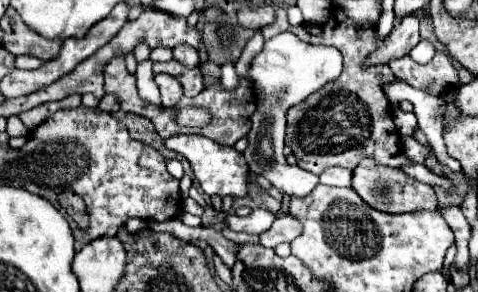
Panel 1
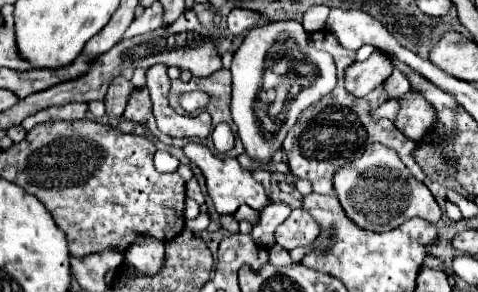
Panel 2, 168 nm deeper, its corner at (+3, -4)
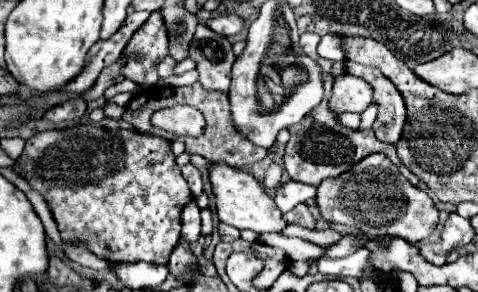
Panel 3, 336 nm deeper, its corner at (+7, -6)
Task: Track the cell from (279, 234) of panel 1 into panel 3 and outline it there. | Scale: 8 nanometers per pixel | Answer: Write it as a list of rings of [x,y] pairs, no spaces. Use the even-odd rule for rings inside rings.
[[[298,204],[290,212],[286,212],[284,220],[286,220],[286,224],[300,224],[300,226],[310,228],[310,230],[314,230],[314,226],[316,226],[316,220],[314,220],[314,216],[306,204]]]

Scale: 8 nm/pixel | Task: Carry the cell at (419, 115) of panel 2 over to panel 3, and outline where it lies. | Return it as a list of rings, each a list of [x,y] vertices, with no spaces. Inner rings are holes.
[[[348,62],[348,72],[352,72],[358,78],[364,78],[374,88],[374,102],[380,106],[378,118],[372,126],[376,138],[382,142],[396,144],[402,136],[406,122],[404,98],[400,96],[398,88],[380,70],[370,66]]]

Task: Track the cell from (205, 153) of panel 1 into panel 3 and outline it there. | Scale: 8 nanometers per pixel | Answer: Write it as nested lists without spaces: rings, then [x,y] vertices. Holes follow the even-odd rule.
[[[210,162],[208,174],[210,174],[212,192],[216,198],[216,214],[218,214],[220,222],[230,224],[238,230],[248,228],[248,230],[254,230],[256,234],[280,232],[286,226],[272,196],[264,192],[264,188],[258,184],[258,180],[252,174],[232,168],[232,166],[226,166],[226,164],[212,164],[212,162]]]

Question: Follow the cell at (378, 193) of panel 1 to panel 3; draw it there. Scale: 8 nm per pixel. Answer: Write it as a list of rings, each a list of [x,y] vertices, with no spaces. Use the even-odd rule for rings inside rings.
[[[374,152],[374,156],[366,156],[360,164],[354,164],[352,170],[332,180],[324,180],[318,186],[316,204],[328,222],[354,226],[370,238],[396,234],[410,244],[416,244],[426,240],[438,224],[438,208],[434,200],[424,190],[412,186],[400,174],[398,166],[382,152]]]

